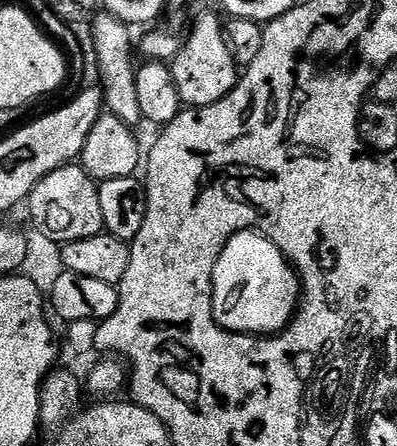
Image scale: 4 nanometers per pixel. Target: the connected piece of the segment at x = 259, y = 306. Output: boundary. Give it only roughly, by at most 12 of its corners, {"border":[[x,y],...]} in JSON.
{"border":[[255,231],[226,243],[212,310],[232,333],[288,328],[302,285]]}

